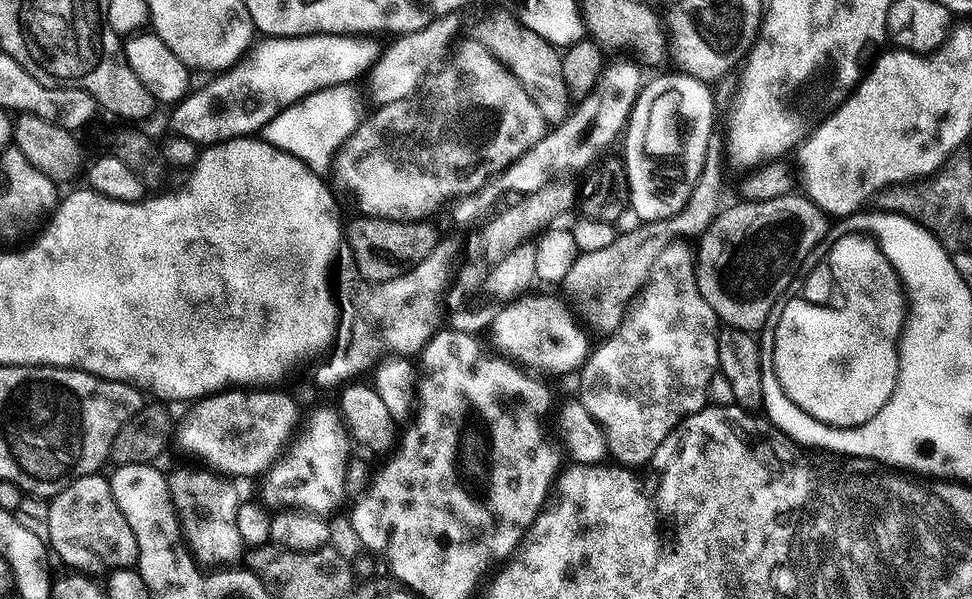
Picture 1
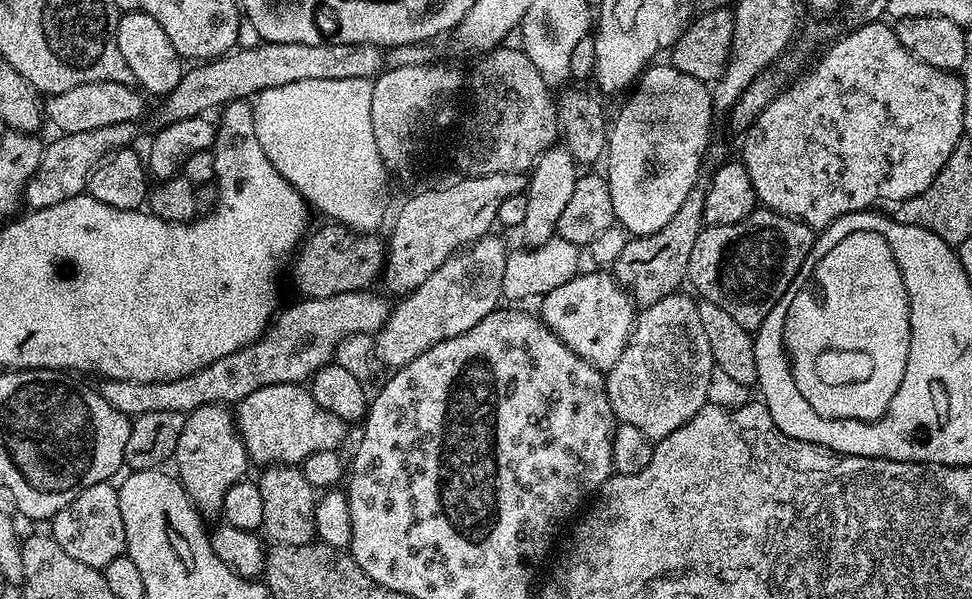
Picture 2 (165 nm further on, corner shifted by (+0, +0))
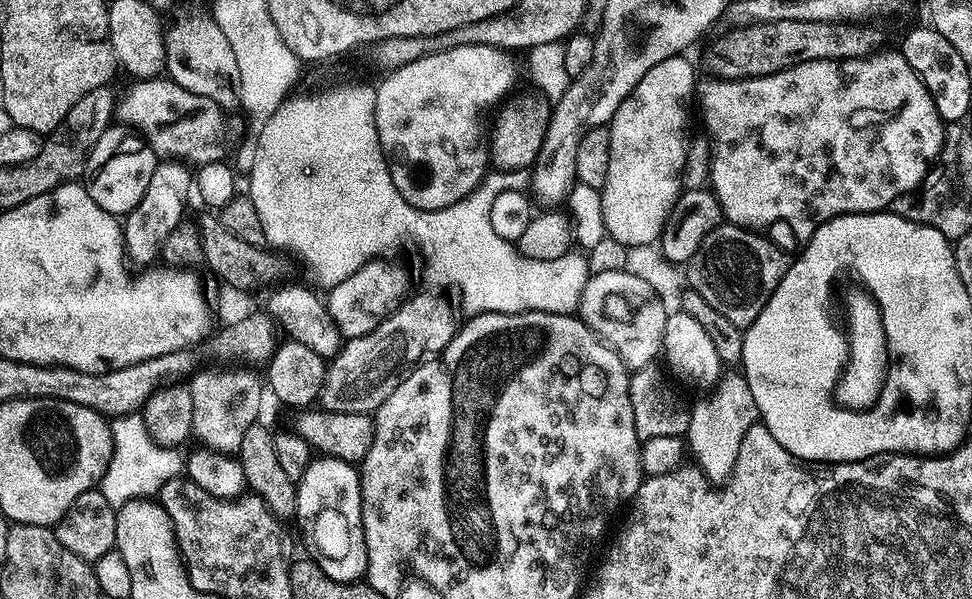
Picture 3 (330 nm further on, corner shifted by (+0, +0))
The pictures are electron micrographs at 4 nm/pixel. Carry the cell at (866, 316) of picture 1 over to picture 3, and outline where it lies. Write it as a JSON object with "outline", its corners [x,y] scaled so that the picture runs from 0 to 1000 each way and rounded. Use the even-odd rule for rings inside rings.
{"outline":[[[856,454],[852,481],[848,481],[848,534],[852,534],[852,548],[864,561],[870,598],[866,601],[860,636],[856,639],[856,648],[850,651],[850,658],[857,669],[867,671],[869,679],[892,684],[905,663],[909,634],[914,628],[914,573],[909,556],[909,531],[897,487],[882,477],[864,489],[865,477],[866,456]]]}

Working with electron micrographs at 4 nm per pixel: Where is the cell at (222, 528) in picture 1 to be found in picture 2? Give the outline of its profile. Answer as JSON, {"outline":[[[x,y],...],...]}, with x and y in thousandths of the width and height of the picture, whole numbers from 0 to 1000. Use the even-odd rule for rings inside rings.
{"outline":[[[213,674],[192,689],[189,716],[183,731],[180,775],[180,793],[203,850],[210,858],[225,856],[233,818],[252,800],[254,788],[251,786],[257,781],[255,753],[247,738],[240,689],[231,676]]]}

